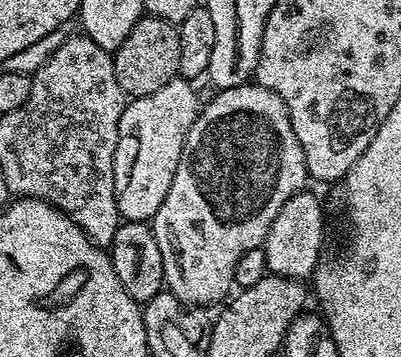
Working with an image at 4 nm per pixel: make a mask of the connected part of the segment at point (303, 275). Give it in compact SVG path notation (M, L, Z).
M308 193L290 196L290 200L282 204L282 212L274 216L274 224L270 224L270 232L262 247L262 262L269 274L308 280L315 274L316 265L322 261L320 249L324 246L324 206Z

